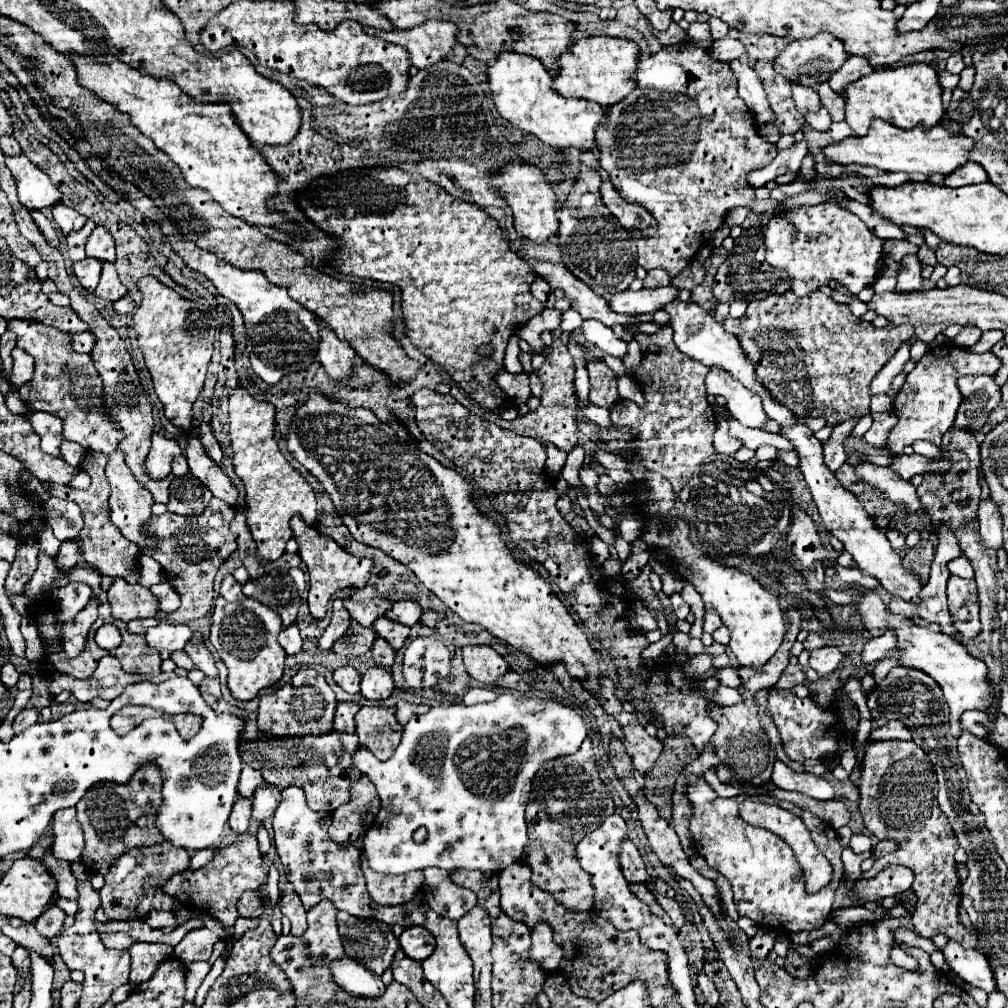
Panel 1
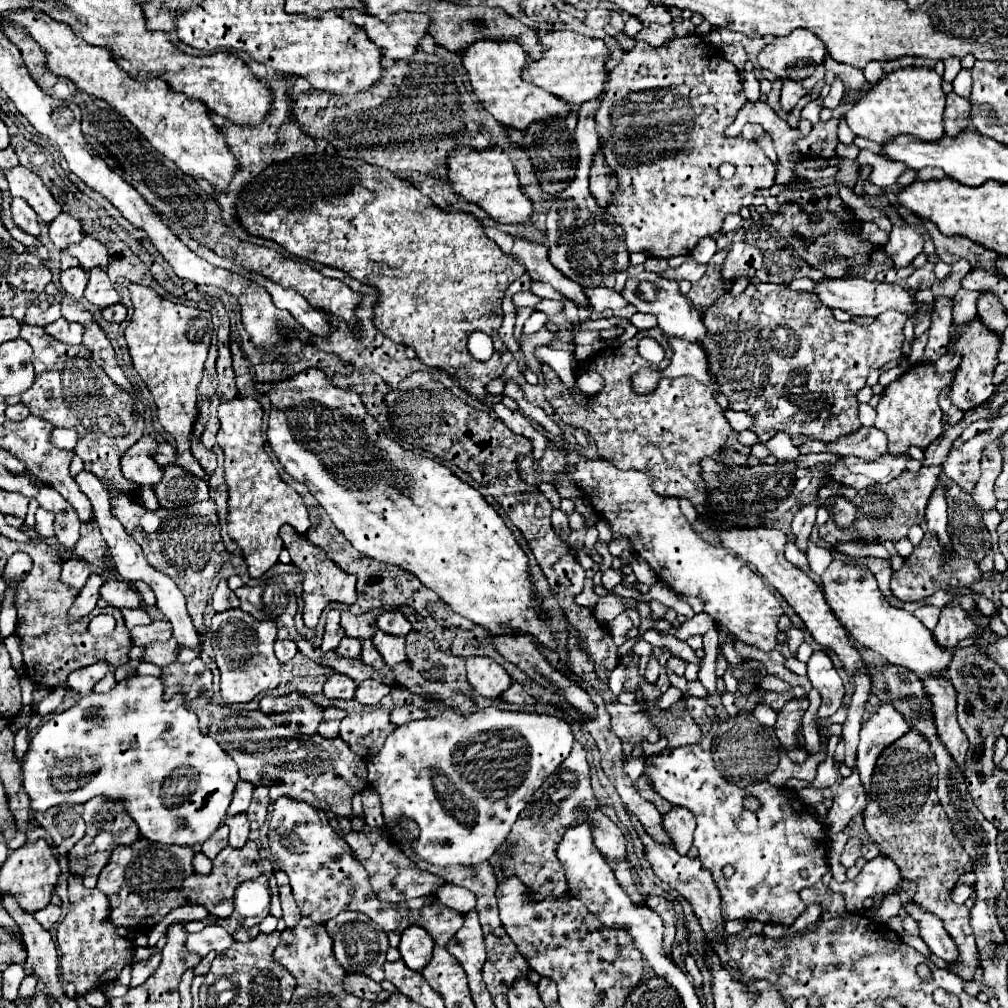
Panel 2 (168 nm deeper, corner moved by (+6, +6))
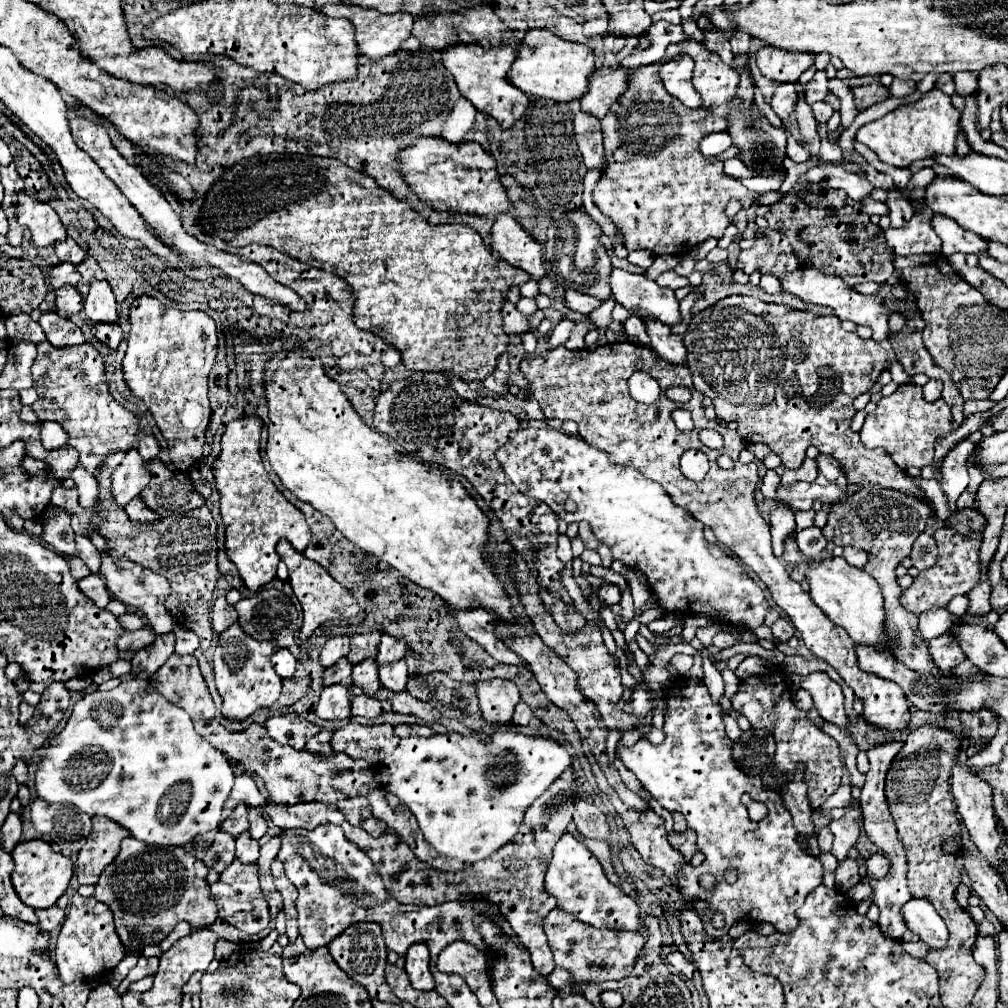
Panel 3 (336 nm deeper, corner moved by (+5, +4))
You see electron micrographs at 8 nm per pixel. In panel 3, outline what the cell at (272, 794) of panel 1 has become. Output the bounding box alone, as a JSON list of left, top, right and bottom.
[249,808,267,840]

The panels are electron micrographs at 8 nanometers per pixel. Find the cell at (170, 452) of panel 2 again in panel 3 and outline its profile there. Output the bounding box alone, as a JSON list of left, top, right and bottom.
[137,436,161,462]

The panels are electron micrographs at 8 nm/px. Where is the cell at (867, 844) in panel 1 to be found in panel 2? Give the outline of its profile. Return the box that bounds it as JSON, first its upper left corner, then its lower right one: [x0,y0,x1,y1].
[840,838,862,868]

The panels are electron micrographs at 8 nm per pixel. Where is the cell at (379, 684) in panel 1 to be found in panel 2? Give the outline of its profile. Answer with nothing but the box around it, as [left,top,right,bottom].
[354,680,390,706]

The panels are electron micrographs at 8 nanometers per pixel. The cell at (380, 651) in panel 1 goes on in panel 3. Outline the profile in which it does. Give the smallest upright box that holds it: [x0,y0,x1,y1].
[351,658,379,696]

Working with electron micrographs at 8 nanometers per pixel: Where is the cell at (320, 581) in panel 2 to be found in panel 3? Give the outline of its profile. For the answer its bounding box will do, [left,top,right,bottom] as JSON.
[277,538,359,640]

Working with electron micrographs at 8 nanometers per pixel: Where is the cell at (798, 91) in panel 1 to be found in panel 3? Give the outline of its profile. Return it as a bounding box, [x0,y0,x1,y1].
[771,84,797,120]

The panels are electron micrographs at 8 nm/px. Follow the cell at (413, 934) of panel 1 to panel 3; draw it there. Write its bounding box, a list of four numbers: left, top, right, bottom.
[405,942,433,990]

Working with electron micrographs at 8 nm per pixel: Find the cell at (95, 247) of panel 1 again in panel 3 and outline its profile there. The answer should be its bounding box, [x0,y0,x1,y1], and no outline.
[77,256,105,296]

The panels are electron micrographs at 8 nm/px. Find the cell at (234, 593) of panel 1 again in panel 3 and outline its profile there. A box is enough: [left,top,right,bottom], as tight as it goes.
[211,596,237,634]

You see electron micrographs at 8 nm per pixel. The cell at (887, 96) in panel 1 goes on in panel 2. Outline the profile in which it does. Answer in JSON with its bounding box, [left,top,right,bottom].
[846,68,946,144]

